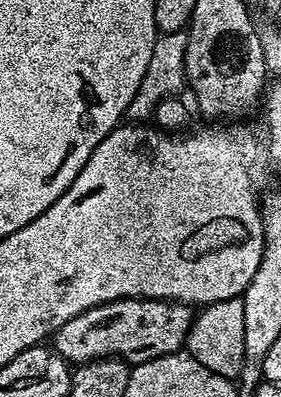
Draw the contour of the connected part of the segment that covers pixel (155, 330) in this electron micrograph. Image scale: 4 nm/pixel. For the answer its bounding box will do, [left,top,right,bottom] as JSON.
[54,298,193,364]

